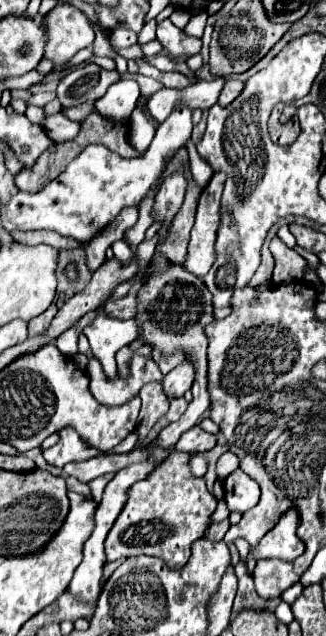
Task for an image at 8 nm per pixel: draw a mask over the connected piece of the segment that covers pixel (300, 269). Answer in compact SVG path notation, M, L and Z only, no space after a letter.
M274 239L270 243L270 251L276 259L276 269L274 269L274 285L278 283L292 283L300 281L304 273L308 271L306 259L302 259L294 249L288 249L280 239Z

